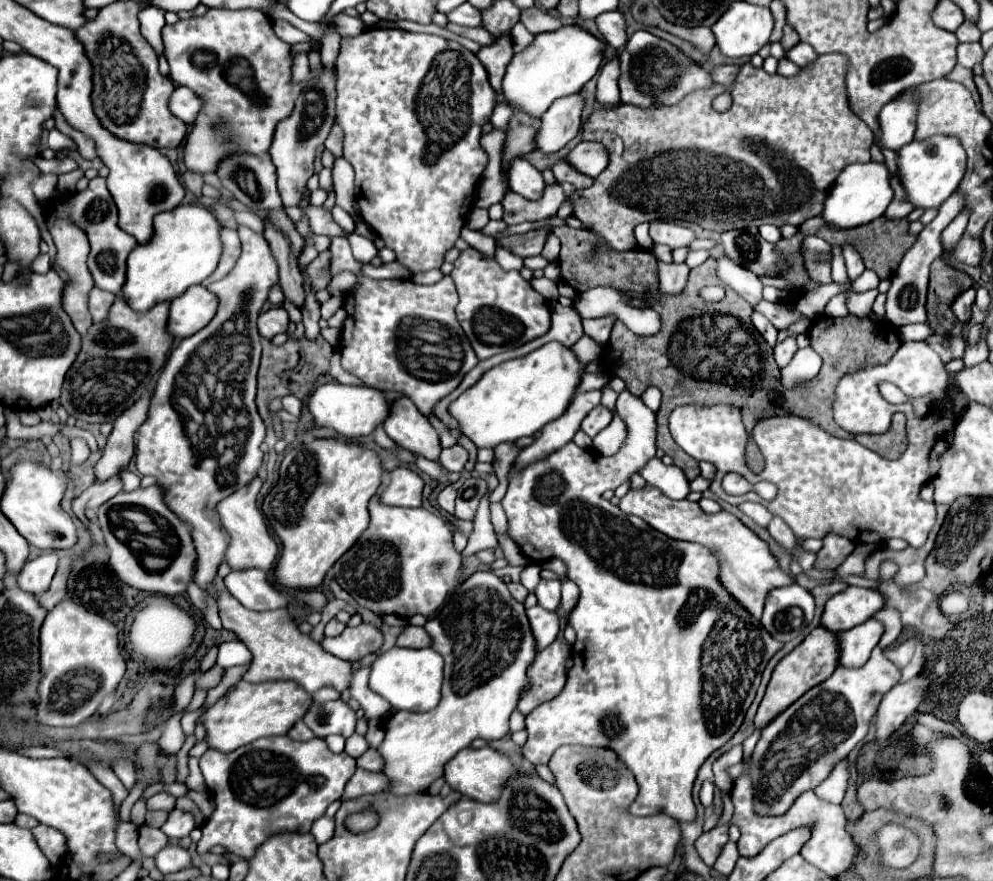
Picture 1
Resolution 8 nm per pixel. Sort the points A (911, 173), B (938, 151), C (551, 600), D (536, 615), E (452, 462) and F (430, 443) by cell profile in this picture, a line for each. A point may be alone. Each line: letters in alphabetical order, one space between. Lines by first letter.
A B
C
D
E
F

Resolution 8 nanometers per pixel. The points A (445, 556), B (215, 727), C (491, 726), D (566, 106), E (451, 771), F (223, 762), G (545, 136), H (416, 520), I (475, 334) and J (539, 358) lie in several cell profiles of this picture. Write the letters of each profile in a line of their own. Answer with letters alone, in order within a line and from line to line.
A H
B
C
D G
E
F
I
J

